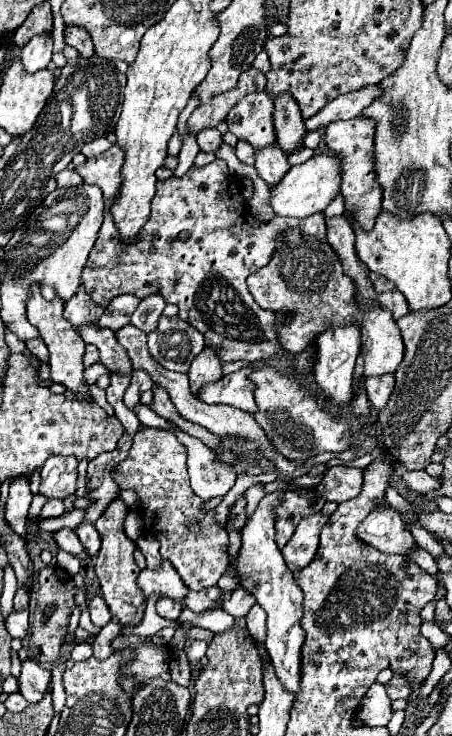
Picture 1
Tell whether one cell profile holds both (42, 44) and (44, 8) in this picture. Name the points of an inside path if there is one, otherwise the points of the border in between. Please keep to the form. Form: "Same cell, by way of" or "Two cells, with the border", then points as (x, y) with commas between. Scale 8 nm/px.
Two cells, with the border (23, 48), (35, 35), (41, 33), (45, 34), (51, 31)

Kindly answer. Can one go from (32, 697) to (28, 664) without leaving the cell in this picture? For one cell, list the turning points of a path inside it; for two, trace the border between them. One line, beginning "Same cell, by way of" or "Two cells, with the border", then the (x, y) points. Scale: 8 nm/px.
Same cell, by way of (27, 686)

